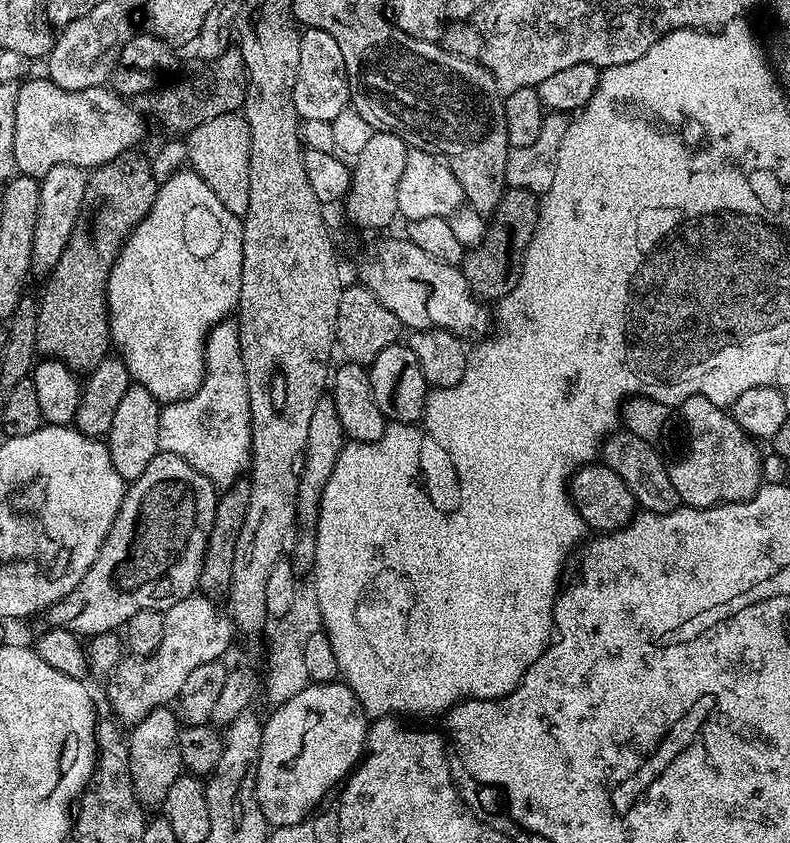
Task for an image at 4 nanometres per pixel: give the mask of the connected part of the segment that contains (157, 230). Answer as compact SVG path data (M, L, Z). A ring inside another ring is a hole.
M179 170L173 173L172 177L162 185L159 185L154 206L145 218L128 234L124 241L123 248L120 249L120 256L116 260L116 265L110 270L106 285L106 303L108 305L108 334L115 351L118 353L128 372L132 375L135 383L141 384L155 400L161 402L171 402L182 400L200 389L200 384L204 380L204 346L208 342L208 333L216 324L229 319L237 311L240 302L240 275L242 274L242 230L244 225L241 217L231 213L218 200L218 195L206 184L197 172L193 170Z

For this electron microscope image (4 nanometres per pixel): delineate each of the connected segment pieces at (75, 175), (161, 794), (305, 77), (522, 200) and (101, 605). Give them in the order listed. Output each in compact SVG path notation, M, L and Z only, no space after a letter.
M74 164L54 166L40 180L40 197L38 198L38 226L34 226L34 250L32 251L32 272L47 274L62 258L66 242L80 217L84 205L84 195L88 185L89 173Z
M165 706L150 710L142 722L131 725L126 736L130 750L130 776L134 782L134 790L141 804L145 806L163 805L166 794L170 794L170 786L178 782L185 771L180 753L181 721L171 707Z
M308 26L300 33L300 57L298 58L298 78L294 82L294 110L299 114L301 121L310 118L319 120L333 120L349 107L348 95L348 71L346 70L346 58L342 58L342 49L338 42L326 30L319 26Z
M508 188L487 221L484 240L471 249L462 261L466 282L481 301L499 302L506 294L510 294L510 290L514 290L520 277L520 265L524 262L524 252L532 240L538 221L540 200L537 193L521 188Z
M157 452L144 473L127 485L120 513L114 518L114 526L110 526L110 534L106 534L102 542L102 550L98 550L98 558L94 558L90 570L86 570L82 582L78 582L66 598L48 609L47 623L53 628L70 630L81 638L91 638L123 629L128 620L138 614L138 610L166 610L182 602L182 598L193 595L200 583L217 499L217 485L194 470L190 462L169 452Z

